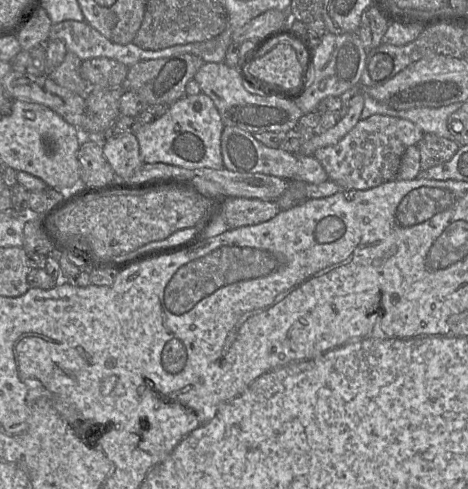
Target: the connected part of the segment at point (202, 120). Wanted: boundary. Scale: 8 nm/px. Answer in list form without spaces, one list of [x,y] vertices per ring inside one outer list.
[[[200,92],[184,95],[151,123],[135,132],[141,160],[144,163],[164,163],[187,169],[224,168],[221,155],[221,134],[224,124],[212,99]]]

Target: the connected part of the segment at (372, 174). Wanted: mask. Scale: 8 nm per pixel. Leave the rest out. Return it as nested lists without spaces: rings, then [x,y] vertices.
[[[375,114],[360,119],[337,144],[317,149],[313,157],[342,190],[366,190],[396,179],[406,149],[418,144],[423,135],[408,120]]]

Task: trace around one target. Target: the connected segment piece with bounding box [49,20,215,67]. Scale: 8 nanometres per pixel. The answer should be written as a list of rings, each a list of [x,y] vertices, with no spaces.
[[[65,20],[52,24],[49,32],[49,39],[59,39],[63,41],[67,52],[74,53],[82,61],[91,58],[106,57],[116,60],[128,67],[142,60],[164,58],[178,53],[189,53],[201,57],[204,52],[215,48],[215,38],[212,38],[202,42],[173,45],[156,51],[145,50],[136,46],[133,42],[124,45],[113,43],[86,21],[75,20]]]

